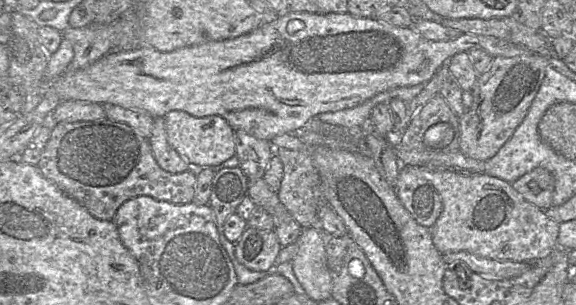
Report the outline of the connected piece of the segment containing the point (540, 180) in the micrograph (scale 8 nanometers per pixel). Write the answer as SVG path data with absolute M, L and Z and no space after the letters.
M544 168L533 169L513 182L511 186L527 202L541 210L545 211L552 206L555 179Z

